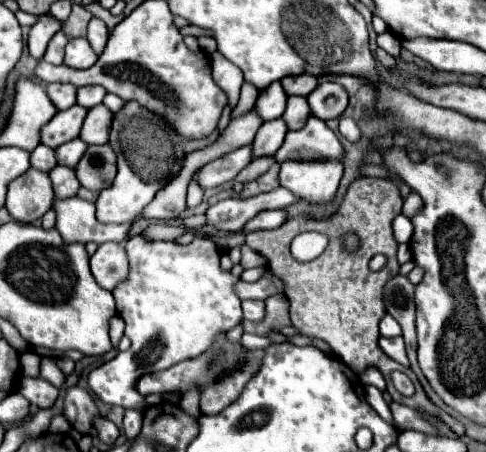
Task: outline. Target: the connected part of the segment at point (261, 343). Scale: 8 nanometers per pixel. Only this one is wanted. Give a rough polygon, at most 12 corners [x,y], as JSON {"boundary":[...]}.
{"boundary":[[244,333],[246,349],[266,349],[274,342],[263,336]]}

